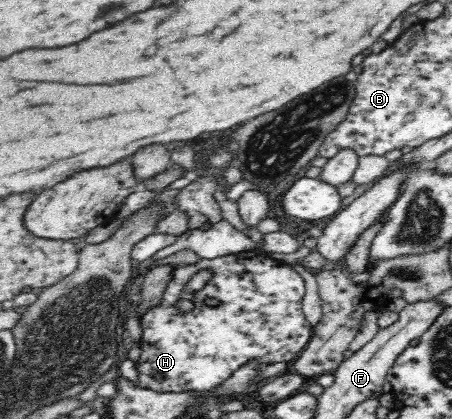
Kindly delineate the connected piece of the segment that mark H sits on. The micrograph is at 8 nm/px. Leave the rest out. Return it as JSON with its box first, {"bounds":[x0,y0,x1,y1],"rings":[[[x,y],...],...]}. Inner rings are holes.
{"bounds":[136,250,313,392],"rings":[[[261,250],[223,255],[212,261],[199,258],[194,263],[173,265],[171,279],[162,295],[162,305],[145,313],[140,319],[142,336],[139,346],[142,353],[136,363],[139,378],[144,387],[157,392],[209,392],[221,387],[227,379],[233,377],[235,371],[249,363],[256,363],[259,371],[279,361],[292,363],[309,343],[313,331],[313,326],[302,312],[305,292],[303,278],[296,271],[291,270],[287,263],[275,260]],[[203,267],[214,269],[213,280],[194,294],[183,292],[187,280]],[[181,299],[193,302],[195,309],[186,314],[179,312],[173,304]],[[207,299],[215,299],[219,305],[208,305]]]}

